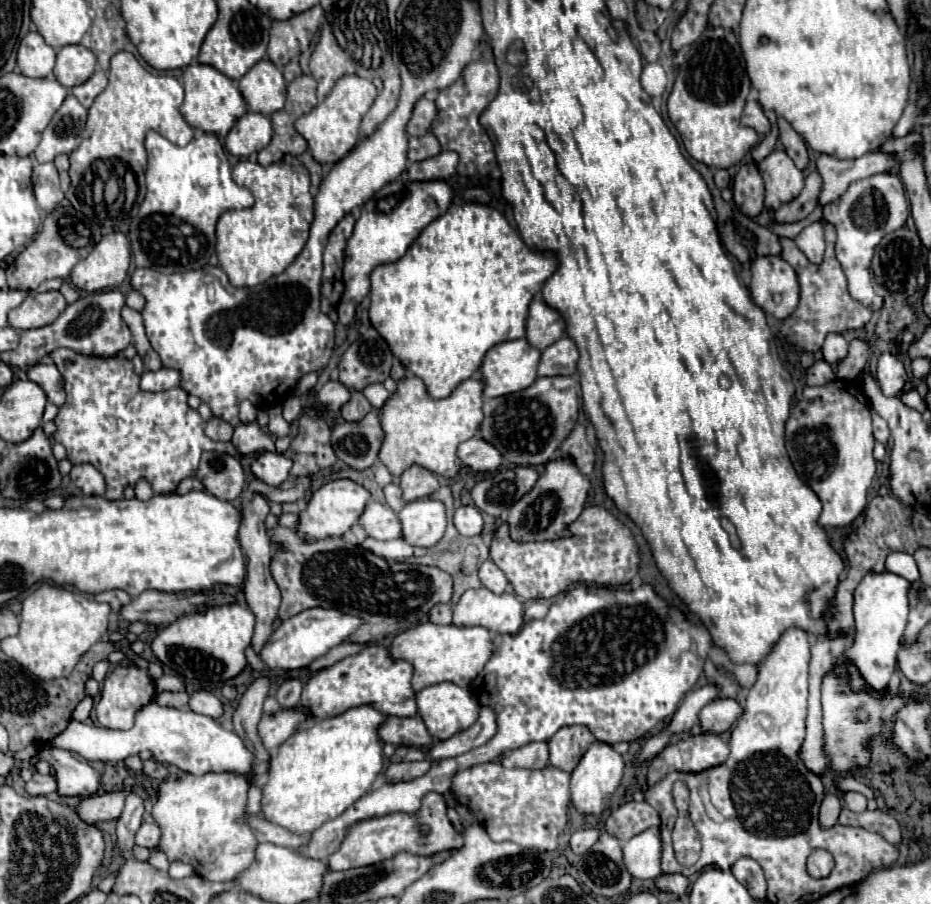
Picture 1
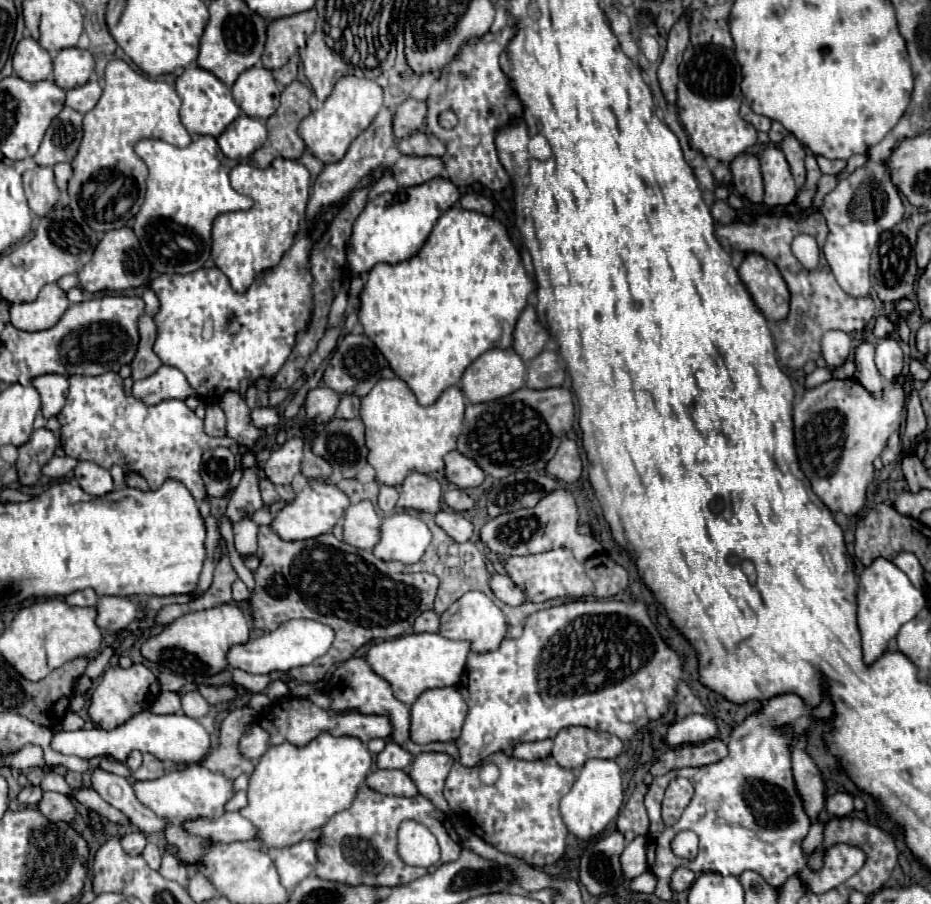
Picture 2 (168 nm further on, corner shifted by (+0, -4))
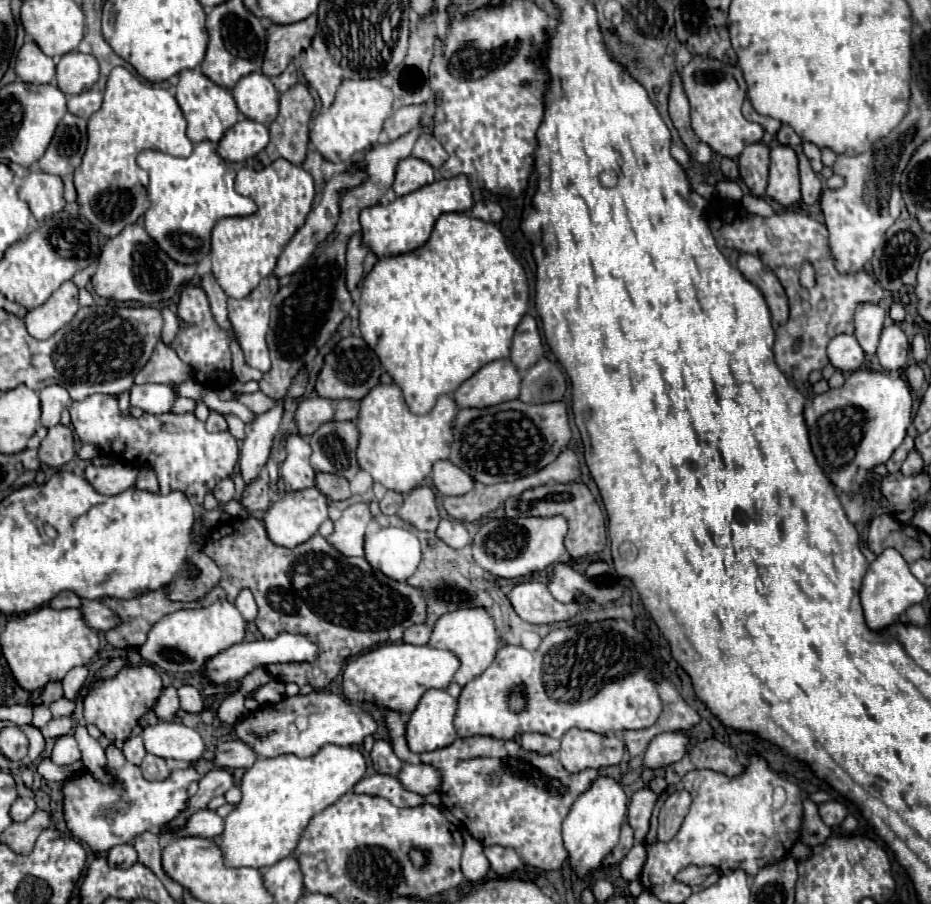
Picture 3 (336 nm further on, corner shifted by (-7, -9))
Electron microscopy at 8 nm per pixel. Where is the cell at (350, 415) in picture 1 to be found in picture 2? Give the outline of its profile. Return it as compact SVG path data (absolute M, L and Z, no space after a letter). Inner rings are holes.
M343 395L337 407L337 419L357 419L361 411L361 399L357 395Z

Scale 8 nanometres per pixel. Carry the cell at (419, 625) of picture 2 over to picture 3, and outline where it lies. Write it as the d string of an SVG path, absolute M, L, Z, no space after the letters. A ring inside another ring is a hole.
M416 624L416 626L410 626L410 628L406 628L406 630L404 630L402 640L404 640L406 644L422 646L422 644L426 644L426 642L428 642L430 632L432 632L432 628L430 628L430 626L426 626L426 624Z

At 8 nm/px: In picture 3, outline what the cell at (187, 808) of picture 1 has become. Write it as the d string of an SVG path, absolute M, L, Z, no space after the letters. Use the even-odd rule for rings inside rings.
M114 744L106 746L106 762L114 782L104 784L96 780L88 770L82 770L74 778L70 778L62 788L64 820L68 830L74 838L86 842L96 854L102 854L116 844L132 842L146 830L158 832L162 824L176 816L176 810L182 810L186 806L188 784L200 780L200 774L192 766L188 766L172 770L166 780L150 782L142 776L140 766L128 762L122 750Z

